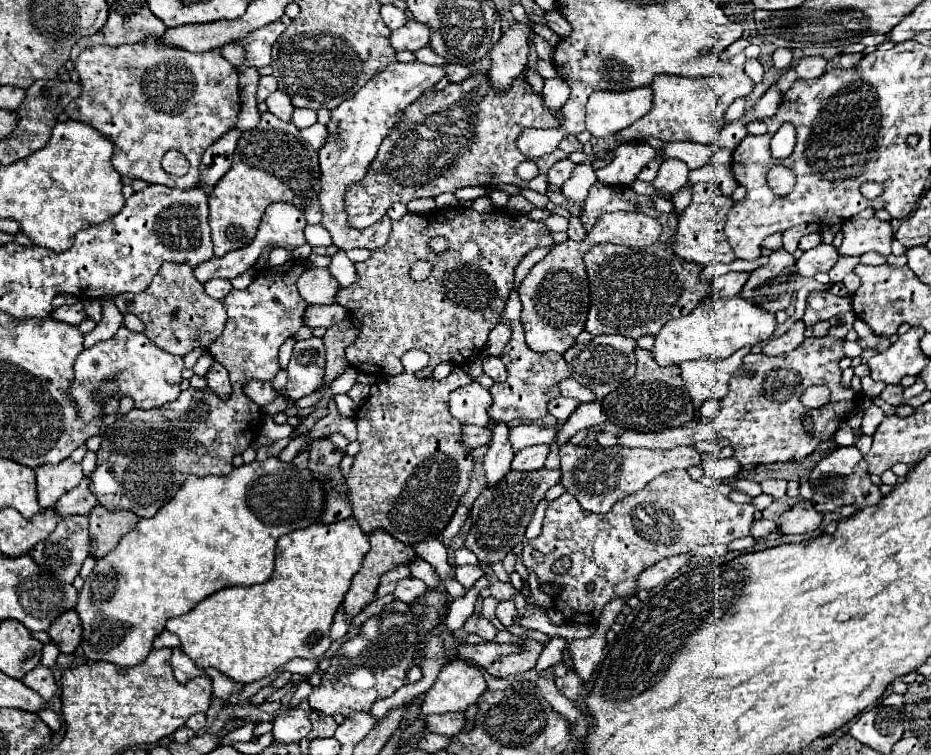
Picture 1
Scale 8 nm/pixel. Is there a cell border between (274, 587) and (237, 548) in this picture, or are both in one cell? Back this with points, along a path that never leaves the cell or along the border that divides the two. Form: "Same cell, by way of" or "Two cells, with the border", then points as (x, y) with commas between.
Two cells, with the border (208, 597), (220, 589), (233, 586), (252, 586), (268, 581), (273, 573), (275, 548), (278, 539), (282, 535), (287, 535), (295, 530)

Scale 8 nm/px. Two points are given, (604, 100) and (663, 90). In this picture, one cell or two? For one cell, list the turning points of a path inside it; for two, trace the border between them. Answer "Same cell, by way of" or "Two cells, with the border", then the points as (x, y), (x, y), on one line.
Two cells, with the border (616, 136), (652, 110), (653, 91), (650, 86)

